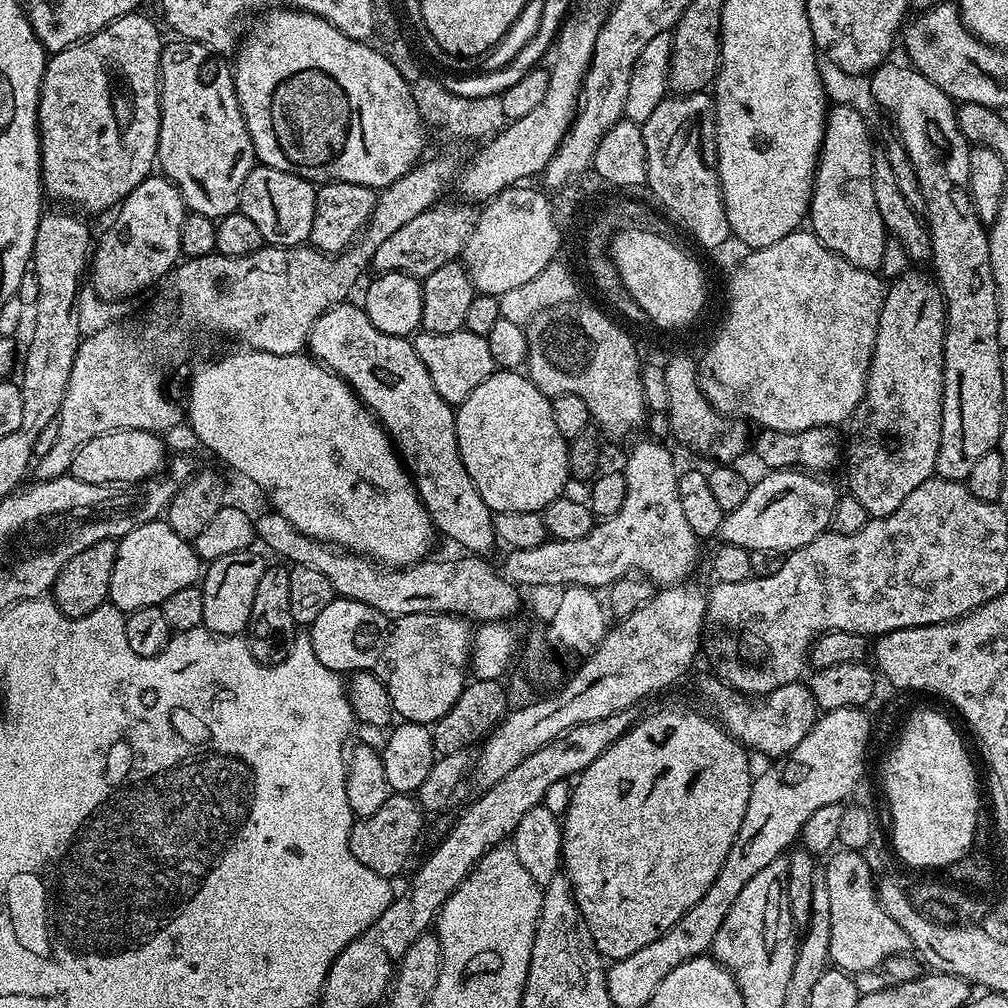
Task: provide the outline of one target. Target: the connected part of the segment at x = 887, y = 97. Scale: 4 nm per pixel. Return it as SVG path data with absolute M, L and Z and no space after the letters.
M885 62L871 73L872 96L892 115L895 135L905 148L925 196L923 215L932 239L931 271L944 295L944 397L942 398L942 438L938 446L935 475L947 480L967 481L970 470L982 454L1000 443L1004 416L1004 380L1002 349L998 342L998 294L994 270L990 266L989 229L980 221L970 194L969 142L956 121L957 105L930 78L907 63Z

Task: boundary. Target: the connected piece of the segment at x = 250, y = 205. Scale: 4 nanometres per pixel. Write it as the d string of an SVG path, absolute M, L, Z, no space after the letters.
M260 164L252 168L250 174L246 174L246 182L242 182L239 211L244 212L246 218L250 218L250 222L258 226L258 230L262 230L265 245L274 248L298 248L308 240L310 230L314 226L316 189L317 185L298 174L290 174L286 170L274 170L270 166Z

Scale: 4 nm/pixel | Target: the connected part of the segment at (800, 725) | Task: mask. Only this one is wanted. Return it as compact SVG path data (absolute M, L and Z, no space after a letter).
M707 675L700 680L700 692L712 703L715 719L739 744L753 753L761 752L767 758L787 756L816 725L818 709L807 683L778 686L778 690L767 692L765 696L749 699L743 692L724 683L719 676Z

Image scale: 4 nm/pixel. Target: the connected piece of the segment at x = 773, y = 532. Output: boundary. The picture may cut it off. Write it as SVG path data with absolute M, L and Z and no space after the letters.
M799 467L778 468L769 471L752 484L750 494L746 494L746 498L742 502L742 506L738 506L738 510L727 513L725 515L722 526L718 533L719 539L725 544L733 544L734 546L742 546L748 552L754 553L758 550L766 550L767 552L778 552L787 554L793 552L795 548L806 546L810 542L814 542L814 538L824 535L826 529L832 523L832 511L838 499L838 491L828 480L820 474L813 474L811 471L801 470Z

